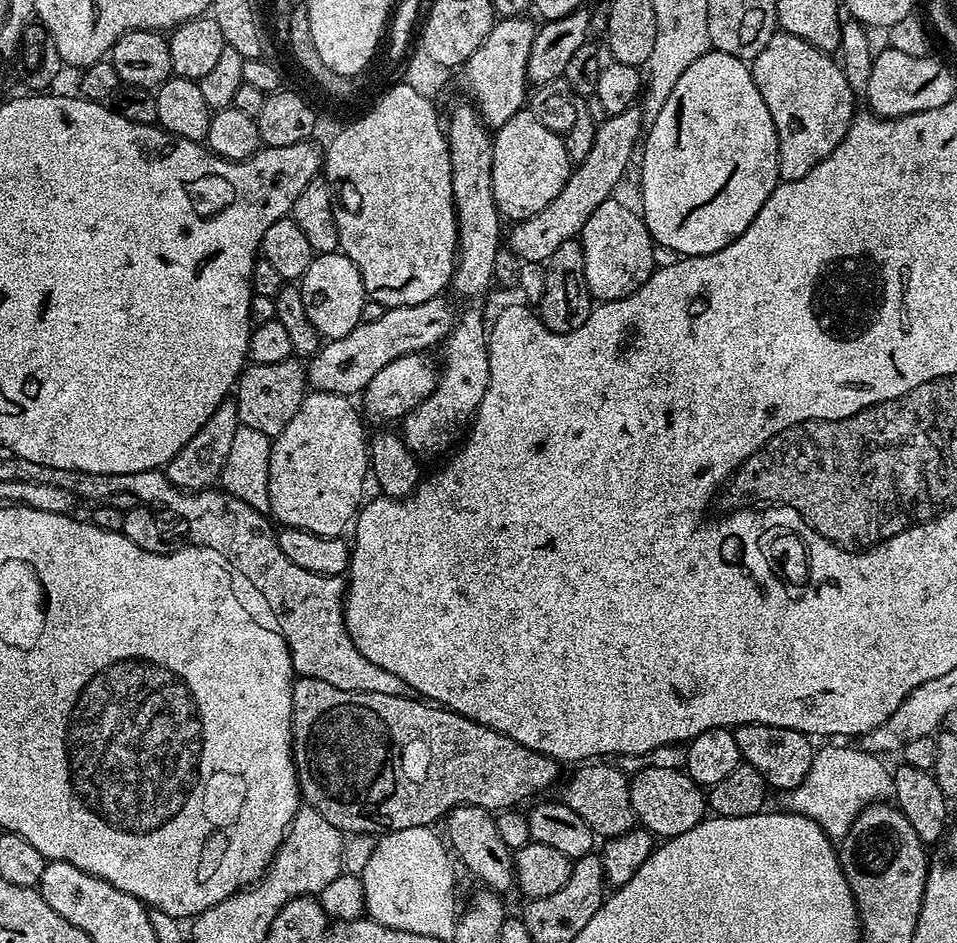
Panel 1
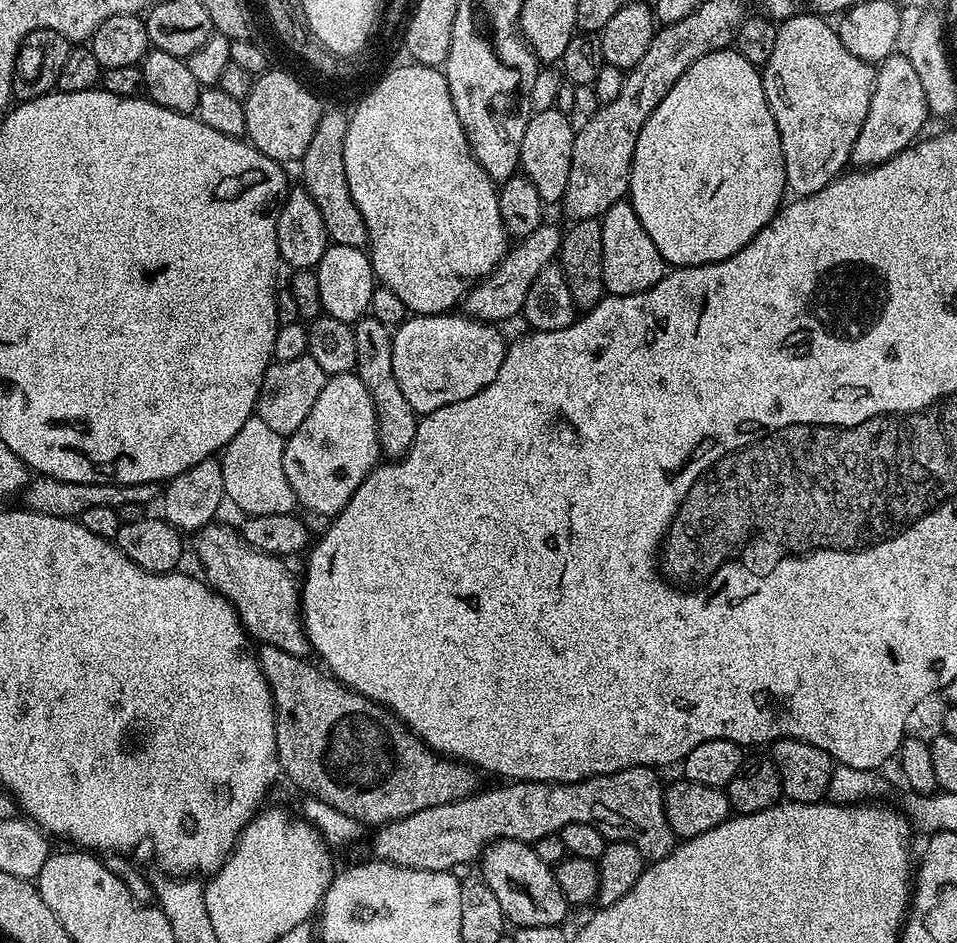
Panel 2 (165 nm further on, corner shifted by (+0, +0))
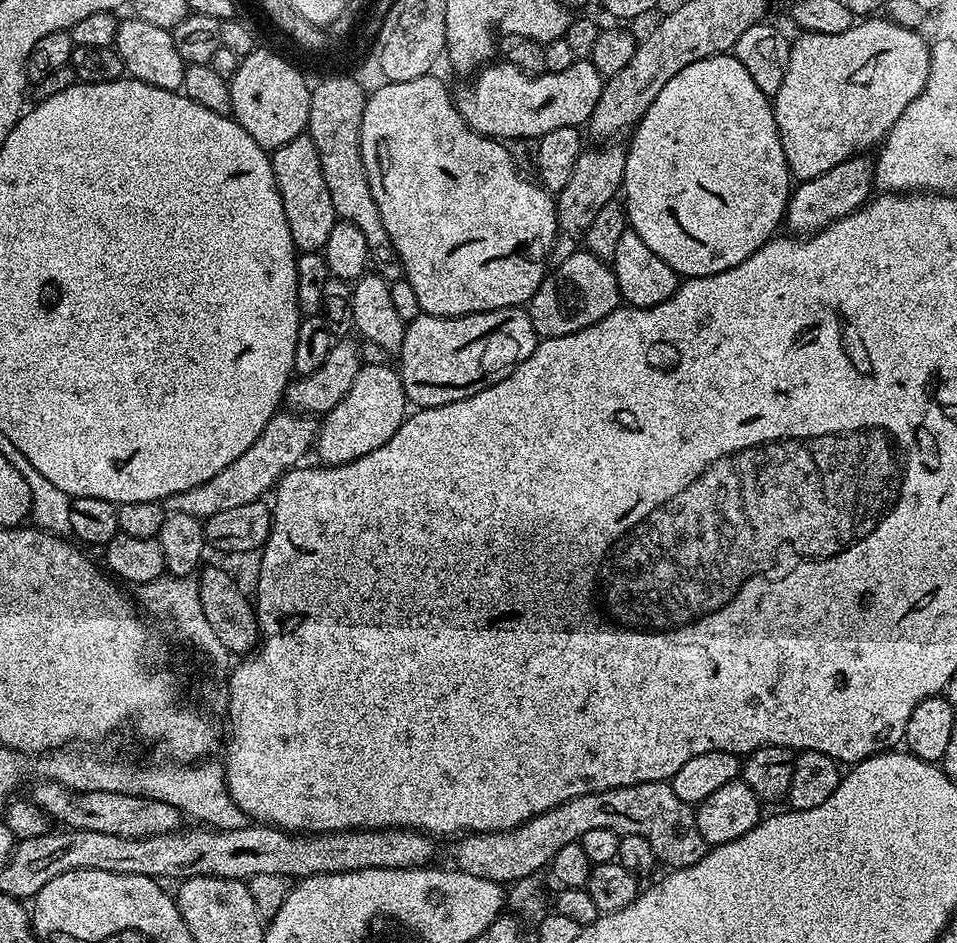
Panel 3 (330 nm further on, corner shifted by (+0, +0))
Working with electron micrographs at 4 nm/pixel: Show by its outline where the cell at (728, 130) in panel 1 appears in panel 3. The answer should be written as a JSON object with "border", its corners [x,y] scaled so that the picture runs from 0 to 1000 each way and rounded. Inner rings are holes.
{"border":[[[768,57],[734,62],[729,66],[721,66],[717,74],[708,74],[708,78],[704,78],[704,83],[700,83],[700,87],[692,91],[688,104],[679,108],[679,117],[675,117],[673,124],[666,129],[660,142],[660,150],[655,150],[654,153],[654,180],[650,196],[652,224],[656,227],[659,245],[665,246],[667,252],[671,252],[671,257],[675,257],[675,261],[679,261],[679,265],[683,265],[683,269],[688,269],[688,274],[692,274],[692,278],[699,280],[712,294],[745,293],[758,288],[760,284],[771,282],[780,274],[787,271],[799,257],[808,253],[813,246],[811,241],[820,236],[823,209],[830,191],[823,181],[821,163],[817,159],[809,110],[805,103],[792,95],[788,83],[784,83],[780,70],[771,66]]]}

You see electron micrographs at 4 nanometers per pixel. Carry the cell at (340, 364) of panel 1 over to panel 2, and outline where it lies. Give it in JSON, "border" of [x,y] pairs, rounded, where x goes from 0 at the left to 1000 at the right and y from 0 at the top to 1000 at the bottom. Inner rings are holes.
{"border":[[[569,235],[558,244],[558,248],[546,251],[540,263],[532,262],[522,276],[522,281],[505,297],[497,298],[493,306],[483,319],[484,334],[495,339],[505,339],[507,344],[526,345],[526,339],[535,339],[544,334],[550,320],[550,312],[554,312],[554,303],[558,303],[558,295],[566,291],[572,280],[578,279],[585,269],[586,243],[581,243],[576,235]]]}

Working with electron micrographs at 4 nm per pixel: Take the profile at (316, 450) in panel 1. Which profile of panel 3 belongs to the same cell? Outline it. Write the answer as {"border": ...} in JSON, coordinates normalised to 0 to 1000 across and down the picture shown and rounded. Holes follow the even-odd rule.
{"border":[[[380,386],[374,392],[374,401],[370,401],[370,409],[366,409],[366,418],[333,446],[328,484],[334,487],[331,489],[335,493],[365,492],[370,486],[378,486],[378,481],[387,481],[395,477],[399,469],[412,464],[424,444],[422,433],[425,434],[427,427],[418,396],[408,386]]]}

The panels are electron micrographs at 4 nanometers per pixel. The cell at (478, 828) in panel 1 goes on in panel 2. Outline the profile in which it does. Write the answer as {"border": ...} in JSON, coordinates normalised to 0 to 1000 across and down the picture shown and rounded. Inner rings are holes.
{"border":[[[537,890],[518,891],[506,900],[502,918],[503,932],[516,946],[528,975],[536,983],[583,982],[589,978],[596,960],[583,942],[576,917],[568,915],[556,895]]]}

